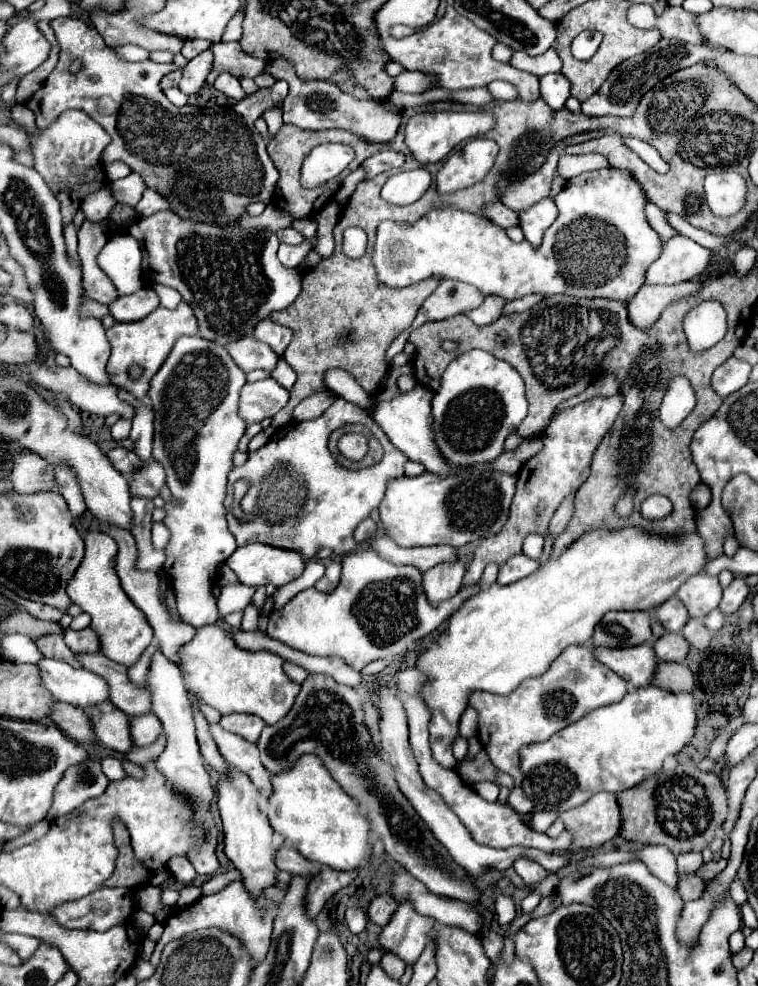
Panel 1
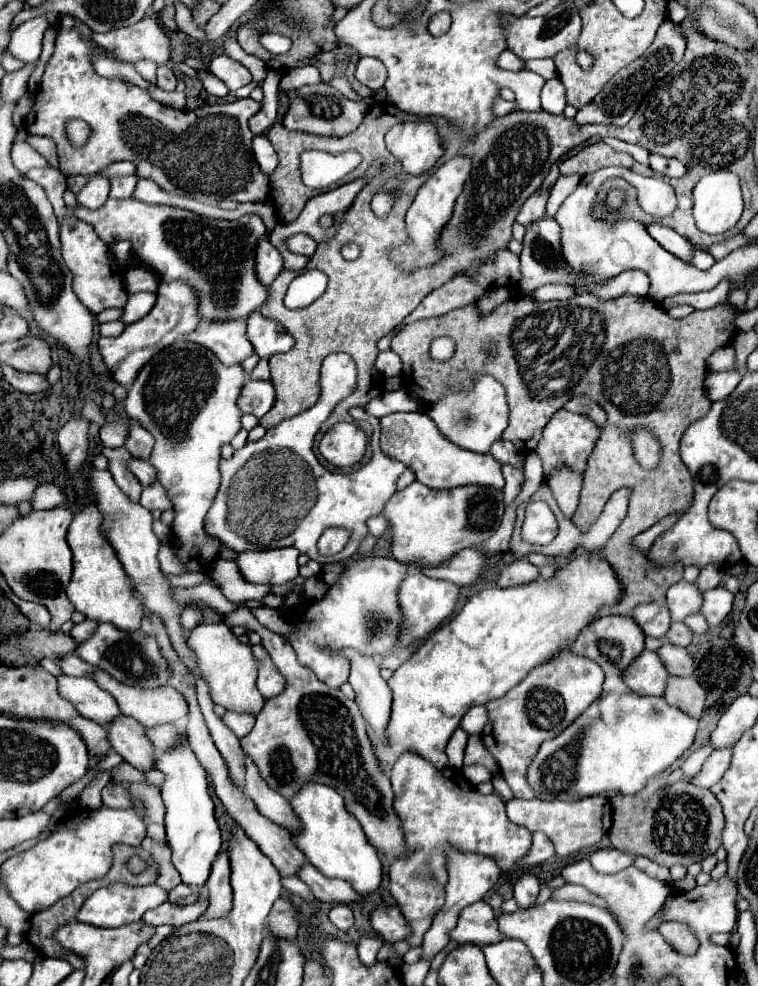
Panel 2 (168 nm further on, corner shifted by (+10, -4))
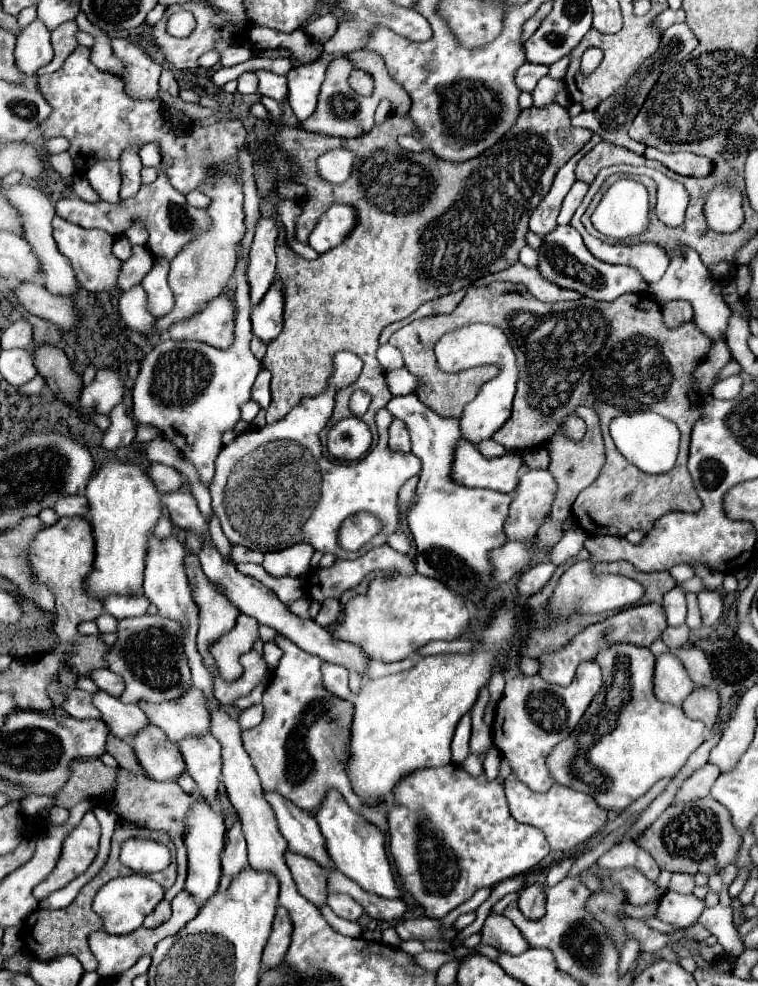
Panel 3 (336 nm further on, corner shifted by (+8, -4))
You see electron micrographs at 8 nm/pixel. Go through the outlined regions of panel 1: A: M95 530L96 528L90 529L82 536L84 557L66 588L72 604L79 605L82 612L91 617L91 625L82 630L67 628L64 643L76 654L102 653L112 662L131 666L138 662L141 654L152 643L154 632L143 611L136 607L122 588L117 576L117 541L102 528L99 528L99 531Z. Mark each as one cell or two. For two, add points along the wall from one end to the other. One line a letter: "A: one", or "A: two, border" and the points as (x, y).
A: two, border (90, 625), (98, 634), (100, 650), (102, 652)

